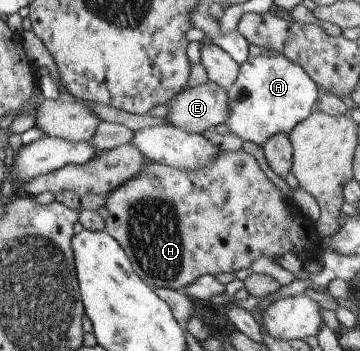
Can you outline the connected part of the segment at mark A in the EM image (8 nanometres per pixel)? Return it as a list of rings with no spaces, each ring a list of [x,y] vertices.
[[[248,56],[239,64],[236,79],[225,88],[227,118],[225,125],[242,141],[261,146],[277,134],[286,134],[314,109],[319,93],[309,74],[284,56]]]

